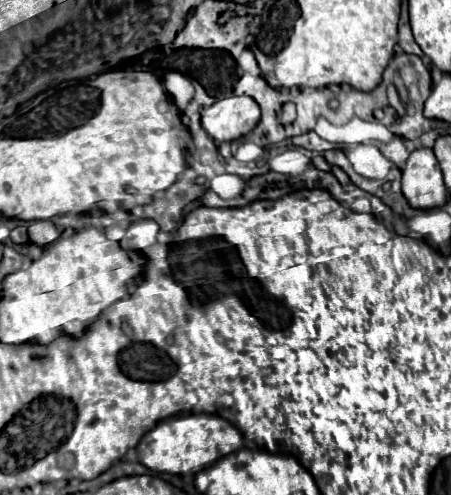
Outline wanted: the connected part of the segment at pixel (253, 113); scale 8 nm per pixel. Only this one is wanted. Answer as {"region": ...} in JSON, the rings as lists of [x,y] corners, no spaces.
{"region":[[[250,96],[224,98],[202,110],[202,128],[216,142],[232,142],[254,130],[260,108]]]}

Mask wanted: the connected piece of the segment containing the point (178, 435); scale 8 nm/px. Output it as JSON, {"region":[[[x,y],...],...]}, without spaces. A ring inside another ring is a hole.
{"region":[[[190,414],[190,416],[176,416],[158,422],[140,444],[136,446],[138,460],[154,470],[154,472],[168,472],[168,474],[198,474],[200,470],[212,466],[220,458],[242,450],[244,438],[236,426],[216,414]]]}

